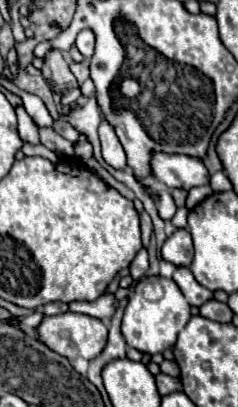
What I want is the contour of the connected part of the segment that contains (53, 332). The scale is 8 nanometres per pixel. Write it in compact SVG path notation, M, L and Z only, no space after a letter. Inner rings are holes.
M74 312L46 316L36 330L50 350L70 360L76 356L96 358L104 350L108 336L106 326L98 318Z

